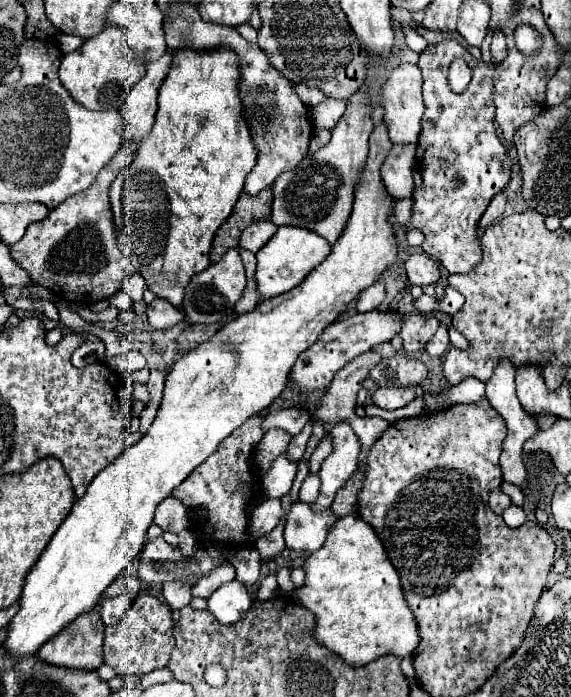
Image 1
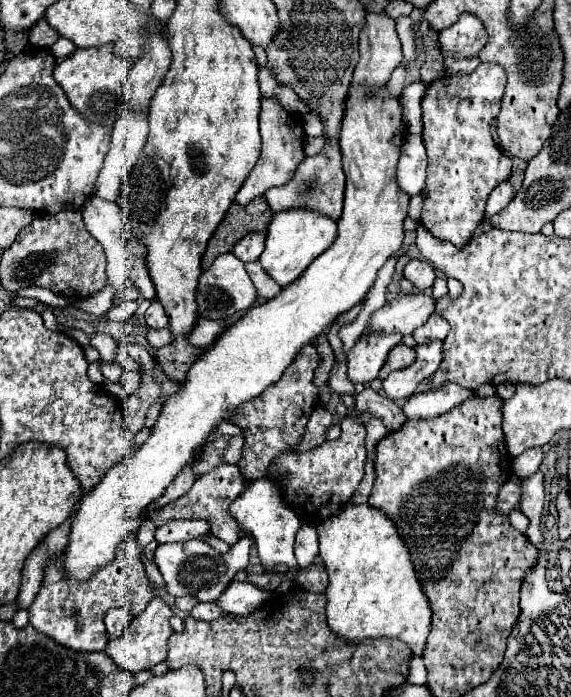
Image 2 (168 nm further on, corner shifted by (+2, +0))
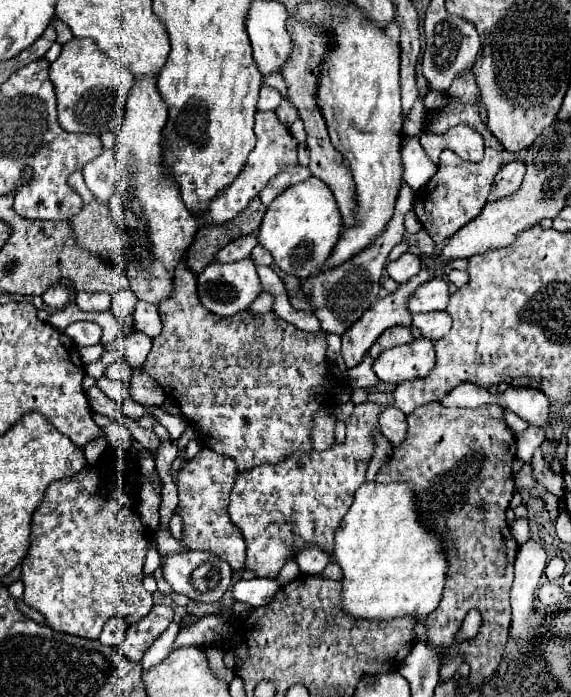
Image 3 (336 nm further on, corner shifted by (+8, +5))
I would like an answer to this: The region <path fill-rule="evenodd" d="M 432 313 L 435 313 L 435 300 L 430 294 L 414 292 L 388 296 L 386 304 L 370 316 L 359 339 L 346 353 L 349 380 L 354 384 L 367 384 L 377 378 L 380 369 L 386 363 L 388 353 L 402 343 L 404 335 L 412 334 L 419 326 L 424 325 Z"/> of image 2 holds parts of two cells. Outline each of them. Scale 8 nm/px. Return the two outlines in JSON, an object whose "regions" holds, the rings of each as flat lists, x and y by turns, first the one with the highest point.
{"regions":[[[426,293,388,296,386,304,370,316,361,335,400,333,412,334,435,313,435,300]],[[400,333,360,335,346,353,349,380,354,384,367,384,377,378,388,353,402,343,402,337]]]}

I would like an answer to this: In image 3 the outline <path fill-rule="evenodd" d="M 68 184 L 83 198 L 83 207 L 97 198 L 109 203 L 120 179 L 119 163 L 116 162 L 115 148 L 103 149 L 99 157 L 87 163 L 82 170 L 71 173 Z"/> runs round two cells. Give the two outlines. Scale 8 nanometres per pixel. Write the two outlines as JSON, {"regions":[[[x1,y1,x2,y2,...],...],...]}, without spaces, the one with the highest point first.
{"regions":[[[115,148,103,149,99,157,87,163,83,169,86,187,94,198,109,203,120,179,119,163,116,162]],[[77,170,71,173,68,177,68,184,72,187,79,195,82,195,83,198,83,207,88,205,94,199,90,189,86,187,86,182,84,181,84,175,82,170]]]}

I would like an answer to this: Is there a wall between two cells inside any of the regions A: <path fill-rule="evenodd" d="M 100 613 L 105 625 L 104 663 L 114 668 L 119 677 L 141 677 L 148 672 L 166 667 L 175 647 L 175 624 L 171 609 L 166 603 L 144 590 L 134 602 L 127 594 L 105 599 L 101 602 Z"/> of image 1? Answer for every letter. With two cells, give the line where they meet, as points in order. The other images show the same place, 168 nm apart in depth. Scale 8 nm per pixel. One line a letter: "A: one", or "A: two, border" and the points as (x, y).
A: two, border (133, 602), (118, 621), (105, 626)

